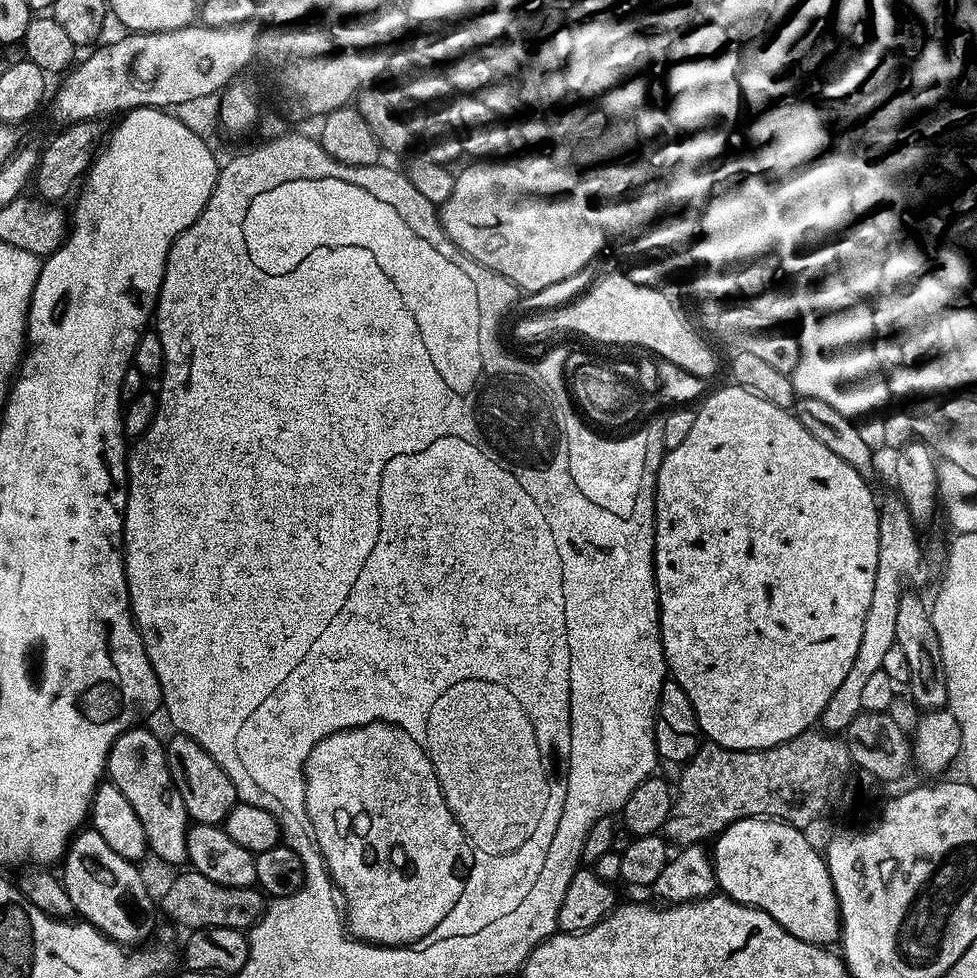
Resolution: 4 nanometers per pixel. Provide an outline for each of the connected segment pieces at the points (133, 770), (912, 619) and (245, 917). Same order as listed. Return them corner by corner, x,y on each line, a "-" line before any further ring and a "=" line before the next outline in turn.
133,726
112,743
112,749
108,752
108,767
106,769
107,779
118,790
130,806
134,806
134,814
138,814
138,822
142,822
142,830
146,830
146,842
149,853
157,856
164,864
188,864
188,829
190,817
186,810
186,802
182,802
182,794
178,794
178,786
174,786
174,778
170,774
168,765
168,754
165,745
152,732
140,728
144,726
=
906,590
898,602
898,622
896,623
896,644
902,646
910,661
912,683
910,695
920,710
940,710
947,705
946,674
942,666
942,650
938,634
934,630
929,605
913,590
=
184,870
181,876
176,876
172,880
172,885
164,892
164,897
159,897
158,904
164,907
164,912
176,924
181,924
184,930
195,930
197,928
239,928
247,930
253,924
260,921
266,907
266,897
259,887
235,888
234,886
222,886
218,882
210,882
206,874
195,870

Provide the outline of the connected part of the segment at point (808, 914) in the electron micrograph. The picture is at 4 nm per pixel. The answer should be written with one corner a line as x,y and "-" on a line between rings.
753,818
734,822
715,837
716,845
711,845
710,848
716,887
734,902
754,906
770,914
770,918
774,918
778,926
794,934
794,938
802,938
802,942
811,944
832,946
840,939
838,898
834,894
834,886
828,873
827,859
822,855
821,849
819,852
804,835
801,829
782,820

